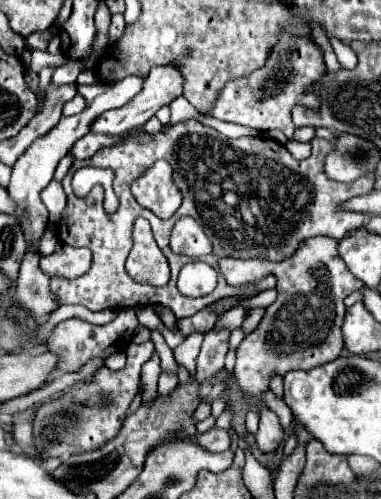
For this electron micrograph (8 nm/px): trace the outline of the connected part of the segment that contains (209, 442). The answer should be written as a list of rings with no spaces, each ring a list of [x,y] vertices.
[[[211,428],[205,434],[197,434],[195,442],[199,446],[203,446],[209,452],[223,452],[229,448],[229,432],[227,430],[219,430],[219,428]]]

